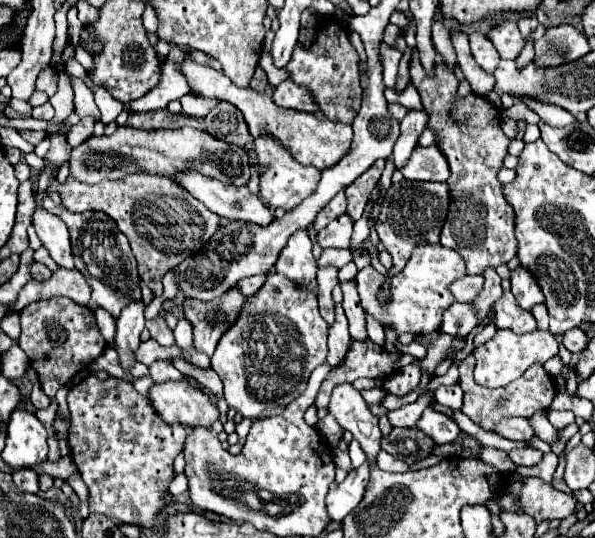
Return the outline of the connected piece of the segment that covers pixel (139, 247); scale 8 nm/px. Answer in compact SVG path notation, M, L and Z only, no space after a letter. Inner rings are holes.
M143 170L127 174L121 180L103 180L101 184L93 186L79 182L69 174L63 184L57 182L55 190L61 194L61 204L69 212L81 214L87 210L99 210L115 220L117 228L123 230L131 244L139 276L155 296L161 296L163 292L163 274L195 254L195 250L201 250L219 228L219 216L211 214L211 210L207 210L199 200L191 198L191 194L187 194L181 186L175 186L171 178Z

